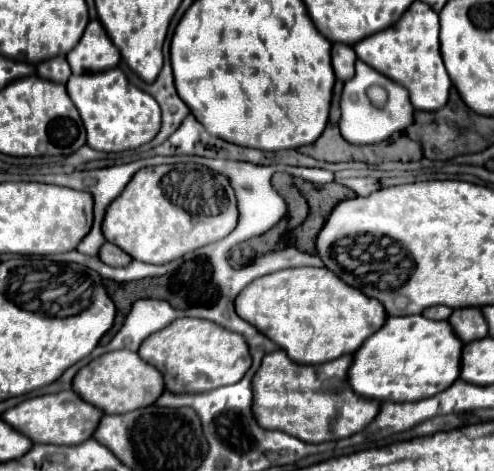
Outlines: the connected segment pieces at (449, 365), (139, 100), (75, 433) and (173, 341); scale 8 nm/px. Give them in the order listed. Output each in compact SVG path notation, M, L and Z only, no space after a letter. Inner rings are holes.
M420 314L402 318L390 316L386 324L356 350L350 366L350 384L356 394L382 402L424 400L460 378L462 348L464 344L458 340L448 320L428 320Z
M110 68L94 74L72 74L66 82L68 96L80 112L88 132L88 146L102 152L124 152L150 142L160 132L158 102L128 82L120 68Z
M72 390L58 392L58 394L44 394L44 396L24 400L22 404L18 404L2 414L2 418L12 428L26 434L34 444L66 444L66 446L88 440L94 434L94 430L98 428L98 422L102 416L104 416L102 410L84 402Z
M178 318L162 332L148 336L138 350L140 358L164 374L166 388L172 392L204 392L236 384L252 366L252 356L242 334L234 334L210 320Z

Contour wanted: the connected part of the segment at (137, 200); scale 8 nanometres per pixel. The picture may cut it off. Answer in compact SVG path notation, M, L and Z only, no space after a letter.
M162 164L134 174L122 194L108 206L104 236L134 260L168 264L206 244L226 238L238 224L236 194L226 176L202 164Z

